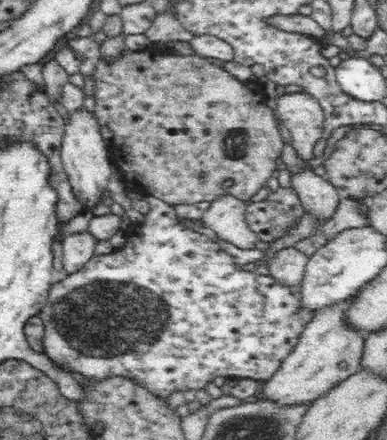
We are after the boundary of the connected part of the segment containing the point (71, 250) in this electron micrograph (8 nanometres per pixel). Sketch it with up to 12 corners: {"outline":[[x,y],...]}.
{"outline":[[88,230],[64,238],[64,270],[78,272],[95,255]]}

